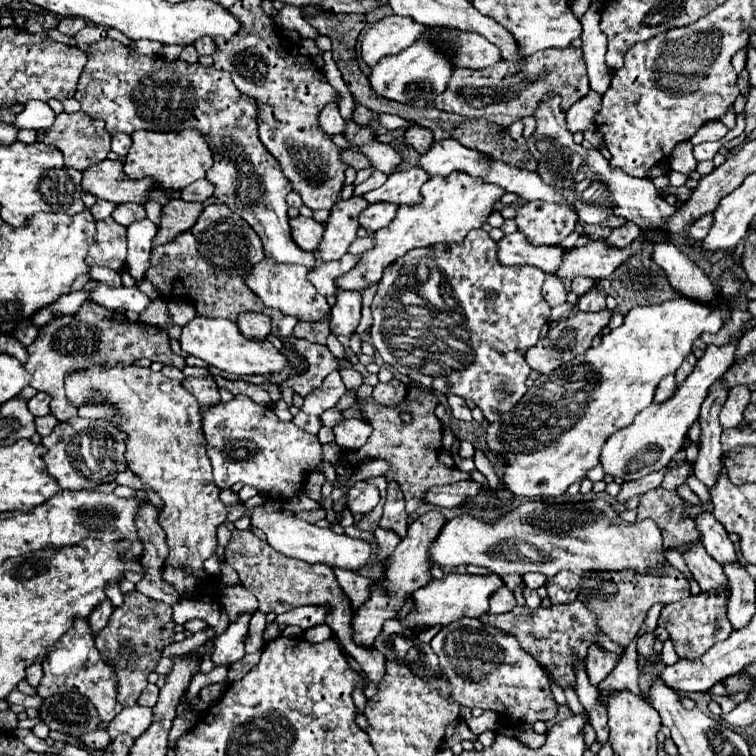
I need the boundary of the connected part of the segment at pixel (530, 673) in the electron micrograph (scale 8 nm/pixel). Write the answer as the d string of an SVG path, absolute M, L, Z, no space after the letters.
M462 619L446 625L430 645L440 659L440 667L452 685L452 697L458 705L494 709L512 723L554 719L558 707L540 663L510 633L484 625L480 619Z

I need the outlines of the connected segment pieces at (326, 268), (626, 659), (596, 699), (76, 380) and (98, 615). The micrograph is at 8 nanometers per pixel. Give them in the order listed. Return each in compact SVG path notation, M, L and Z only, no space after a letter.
M346 253L342 259L334 261L334 263L318 263L318 267L308 273L308 279L318 289L320 295L324 295L324 297L336 295L336 291L338 291L336 279L340 275L348 273L350 269L354 269L356 263L358 263L358 259L360 259L360 255Z
M636 639L626 647L624 657L620 659L620 663L614 667L614 671L598 685L600 691L616 691L616 689L630 689L632 693L638 691L640 695L644 695L638 689L638 651L636 648Z
M578 663L578 671L574 671L576 675L576 683L574 683L574 689L576 689L576 695L582 703L582 707L586 709L588 717L590 717L590 725L594 727L596 735L598 735L598 743L606 743L608 741L608 717L606 717L606 705L602 703L600 699L600 691L590 683L588 675L586 675L586 663Z
M134 365L90 367L66 377L66 397L76 407L92 397L92 389L98 389L106 403L120 409L112 419L120 431L128 433L128 469L164 501L158 523L166 531L170 555L162 567L162 579L170 583L182 599L202 601L204 595L208 595L206 589L214 583L214 577L208 575L202 565L216 553L216 531L226 521L226 505L220 501L218 485L212 483L198 401L180 381Z
M108 599L102 601L102 603L92 611L92 615L88 617L88 623L90 623L90 629L92 629L92 635L94 635L94 637L98 635L98 631L102 631L102 627L106 627L108 617L110 617L112 611L114 611L114 607L112 607L112 603L110 603Z

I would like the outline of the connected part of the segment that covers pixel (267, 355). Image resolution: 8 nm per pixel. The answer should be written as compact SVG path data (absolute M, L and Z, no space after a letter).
M204 317L192 319L186 327L182 327L180 345L188 355L204 359L208 365L236 374L238 377L272 375L292 367L288 363L288 357L282 351L278 351L270 341L246 339L242 331L238 331L238 325L230 319L204 319Z

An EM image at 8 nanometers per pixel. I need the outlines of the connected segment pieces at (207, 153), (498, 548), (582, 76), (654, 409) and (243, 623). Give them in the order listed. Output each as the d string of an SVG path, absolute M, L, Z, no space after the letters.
M182 129L182 131L136 131L132 133L132 147L124 161L124 173L130 179L152 177L158 189L184 189L196 179L202 179L212 167L212 151L200 131Z
M602 499L584 503L582 509L594 511L596 521L588 521L568 533L552 533L532 527L528 523L528 515L518 513L518 509L502 515L496 521L484 521L470 513L462 513L450 519L434 543L430 543L430 561L440 569L480 565L496 575L526 575L528 571L538 571L546 575L546 579L552 579L560 571L584 575L586 571L632 569L646 573L650 569L664 569L668 565L664 555L666 549L662 545L662 531L652 519L618 525L614 523L614 519L618 519L618 511Z
M572 45L564 49L546 49L546 51L534 53L526 57L522 67L526 67L526 77L518 73L518 65L506 63L506 61L500 61L480 71L464 69L464 67L456 69L452 73L452 79L446 91L436 97L434 105L440 111L452 111L464 117L484 117L496 125L508 127L514 121L526 115L532 115L536 105L542 99L548 99L548 95L552 93L562 95L562 109L566 111L570 103L578 101L590 91L582 51Z
M736 343L722 345L722 347L708 345L696 369L690 373L690 377L684 383L678 385L672 399L668 399L662 405L652 403L646 411L636 415L630 427L616 431L606 441L606 447L602 447L602 455L600 455L600 463L604 465L604 471L612 477L620 477L622 481L632 481L666 467L672 461L672 457L682 449L688 429L698 419L698 409L708 393L708 387L716 379L720 379L734 363L734 351L736 351Z
M250 615L238 617L236 623L230 623L230 627L214 639L214 653L212 661L216 667L220 665L232 665L244 657L244 637L248 633L248 621Z

